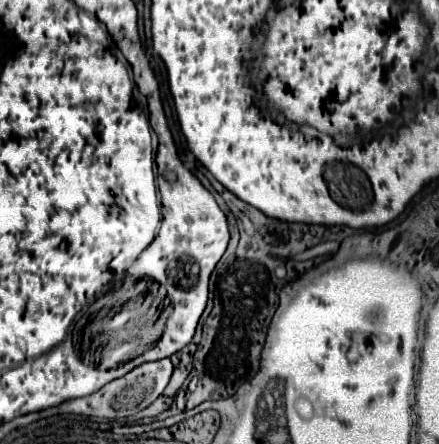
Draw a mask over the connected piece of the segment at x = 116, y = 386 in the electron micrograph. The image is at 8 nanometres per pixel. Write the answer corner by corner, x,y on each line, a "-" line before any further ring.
170,357
166,359
158,359
158,361
150,361
150,363
142,363
138,365
134,371
126,373
120,379
114,379
112,383
106,383
100,391
88,395
88,397
80,397
80,399
70,399
68,403
60,403
56,407
52,407
48,411
48,415
54,413
76,413
76,415
92,415
92,417
106,417
106,419
128,419
132,415
136,415
140,409
148,407
152,401
156,401
156,397
164,391
164,387
168,385
170,377
172,377
172,361

